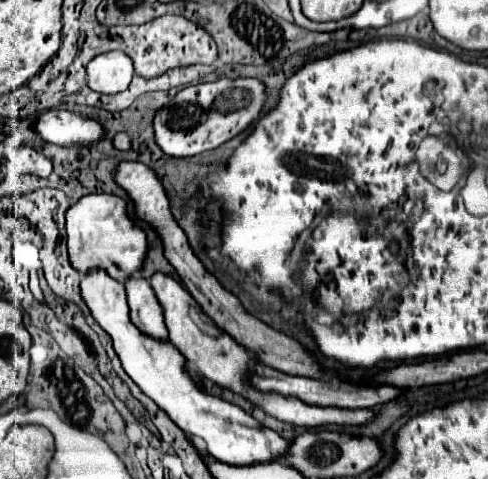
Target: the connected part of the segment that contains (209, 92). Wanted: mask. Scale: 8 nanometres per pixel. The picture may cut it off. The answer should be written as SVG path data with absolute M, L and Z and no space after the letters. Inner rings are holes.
M219 78L215 82L183 88L167 106L157 110L153 118L155 142L167 156L173 158L187 158L213 150L257 120L263 110L263 102L265 86L255 78Z

